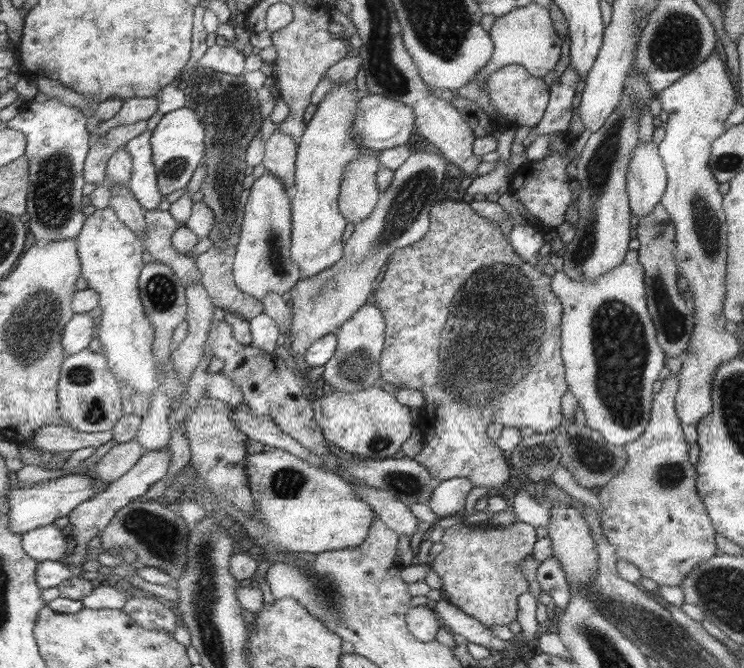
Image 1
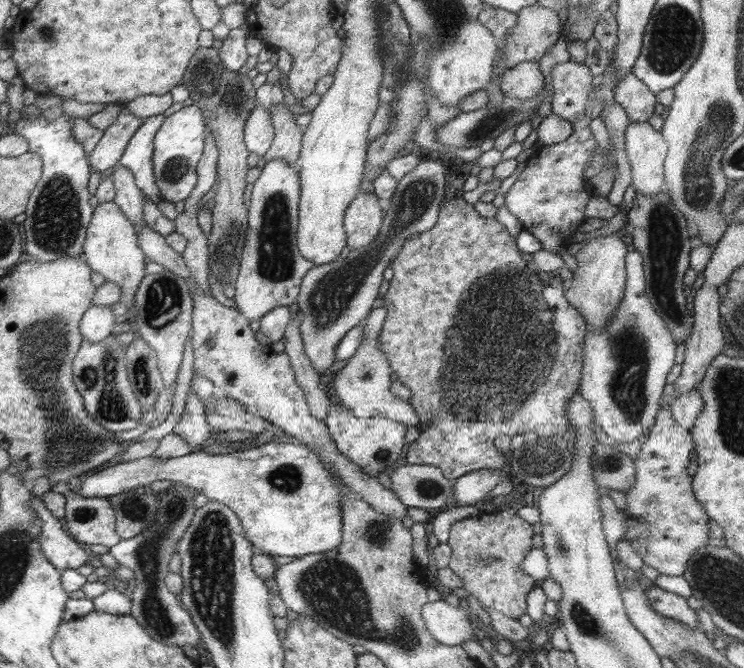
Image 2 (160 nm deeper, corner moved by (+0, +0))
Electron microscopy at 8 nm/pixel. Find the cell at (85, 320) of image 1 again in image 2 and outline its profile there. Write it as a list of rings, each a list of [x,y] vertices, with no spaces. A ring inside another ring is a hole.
[[[92,306],[82,321],[84,340],[103,341],[113,335],[113,328],[120,320],[109,306]]]

